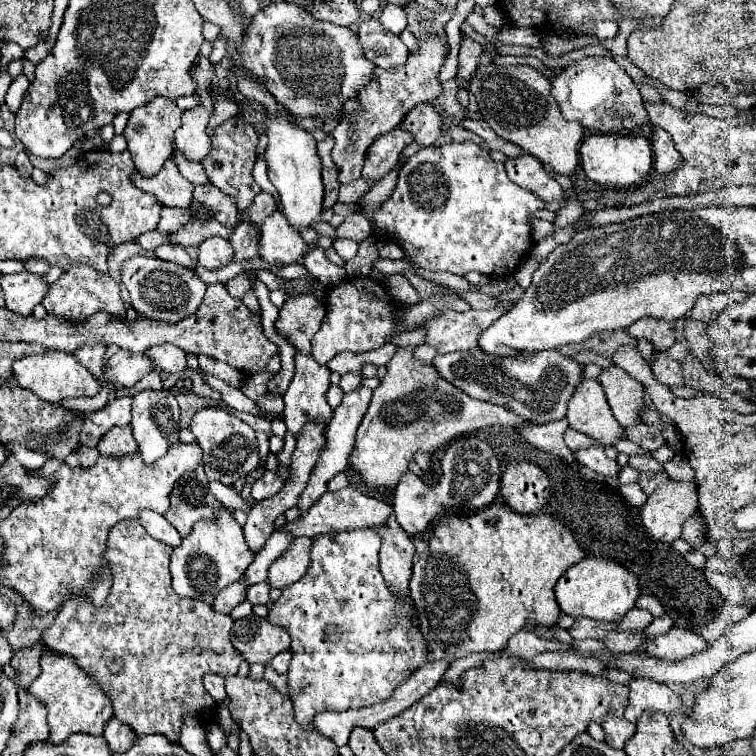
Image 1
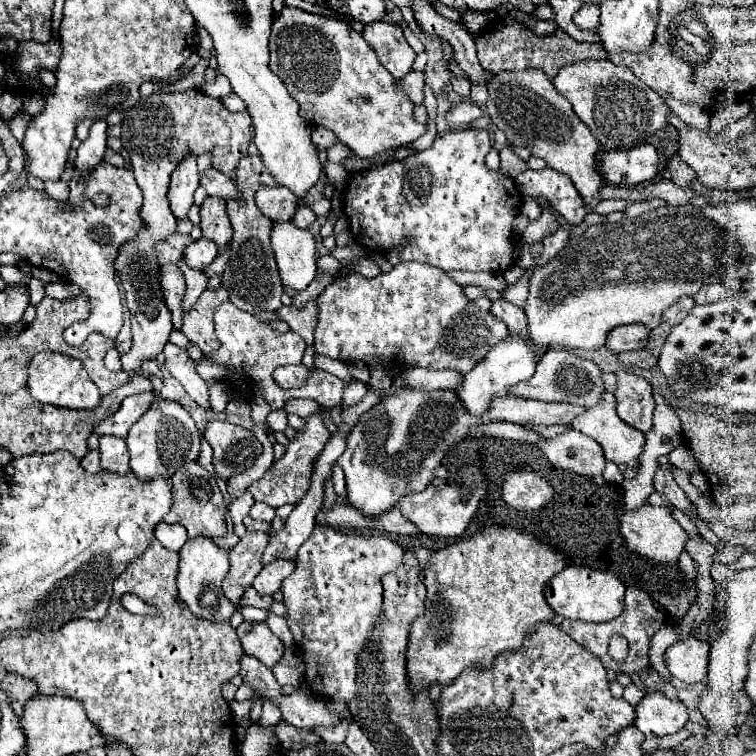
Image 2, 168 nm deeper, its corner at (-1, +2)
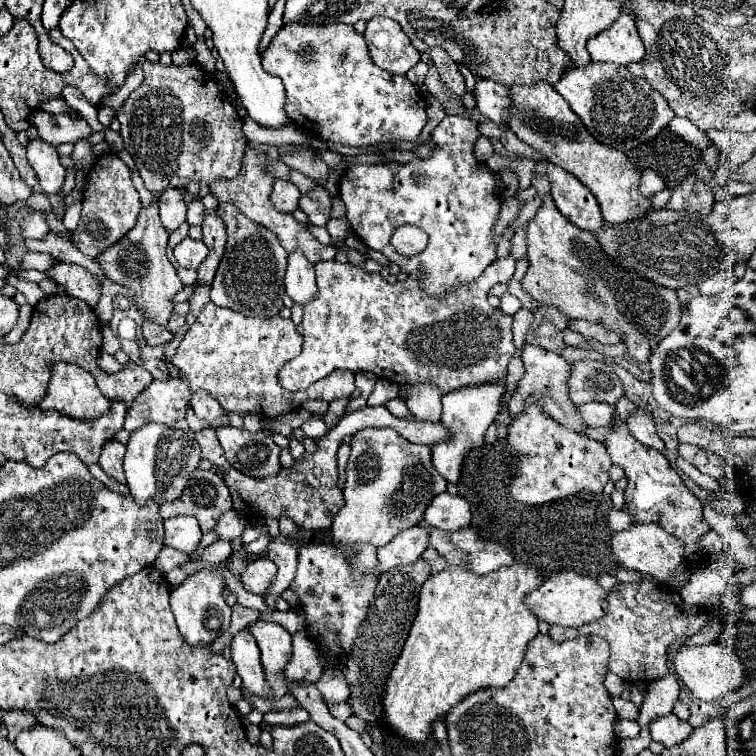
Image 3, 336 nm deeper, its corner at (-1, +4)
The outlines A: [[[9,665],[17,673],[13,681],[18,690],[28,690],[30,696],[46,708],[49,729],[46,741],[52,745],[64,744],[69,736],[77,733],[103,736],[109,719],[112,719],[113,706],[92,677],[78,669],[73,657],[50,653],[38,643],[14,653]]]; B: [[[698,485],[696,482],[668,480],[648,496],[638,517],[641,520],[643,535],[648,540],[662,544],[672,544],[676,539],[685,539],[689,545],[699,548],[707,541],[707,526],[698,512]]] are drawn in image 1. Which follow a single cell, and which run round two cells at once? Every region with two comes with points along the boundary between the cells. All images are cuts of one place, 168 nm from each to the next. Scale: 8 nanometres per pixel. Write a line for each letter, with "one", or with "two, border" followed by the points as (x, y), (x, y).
A: two, border (42, 648), (39, 660), (41, 670), (28, 685), (28, 689)
B: two, border (697, 510), (681, 525), (681, 537)

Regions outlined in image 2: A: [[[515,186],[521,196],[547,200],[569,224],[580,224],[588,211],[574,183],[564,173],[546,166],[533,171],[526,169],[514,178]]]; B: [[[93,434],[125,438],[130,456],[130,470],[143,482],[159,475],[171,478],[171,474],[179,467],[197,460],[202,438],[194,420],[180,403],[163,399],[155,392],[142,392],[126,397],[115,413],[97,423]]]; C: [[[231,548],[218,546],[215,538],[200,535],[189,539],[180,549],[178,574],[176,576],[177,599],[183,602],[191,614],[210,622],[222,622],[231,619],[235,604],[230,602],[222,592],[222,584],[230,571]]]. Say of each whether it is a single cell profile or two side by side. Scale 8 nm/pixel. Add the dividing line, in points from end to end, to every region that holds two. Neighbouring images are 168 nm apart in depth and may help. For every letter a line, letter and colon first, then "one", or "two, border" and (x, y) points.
A: one
B: two, border (157, 396), (129, 427), (127, 435), (124, 437)
C: one

